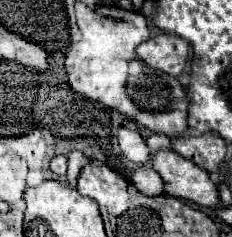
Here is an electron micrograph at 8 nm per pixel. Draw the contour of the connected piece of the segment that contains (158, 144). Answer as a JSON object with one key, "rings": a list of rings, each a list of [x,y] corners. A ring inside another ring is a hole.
{"rings":[[[151,134],[146,140],[147,146],[150,148],[151,154],[158,150],[172,150],[171,139],[164,134]]]}

